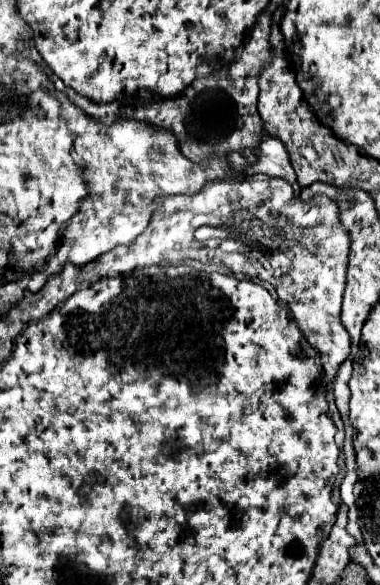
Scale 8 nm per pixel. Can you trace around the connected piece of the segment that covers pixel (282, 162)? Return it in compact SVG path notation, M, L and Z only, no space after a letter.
M268 134L264 136L262 144L258 146L258 162L248 166L246 176L252 176L252 174L266 174L270 178L284 178L294 188L294 194L296 196L300 194L300 184L296 182L296 174L290 164L288 152L278 138L272 138Z

